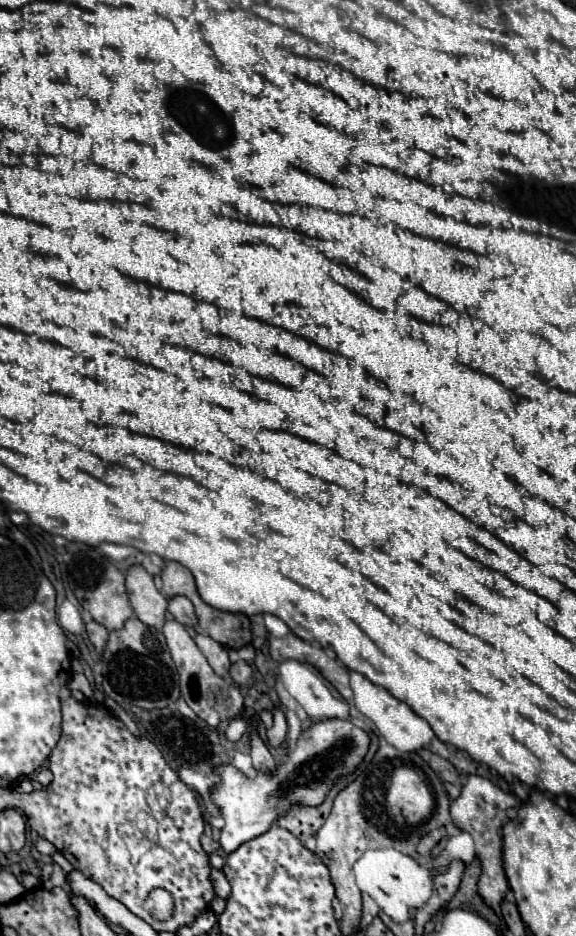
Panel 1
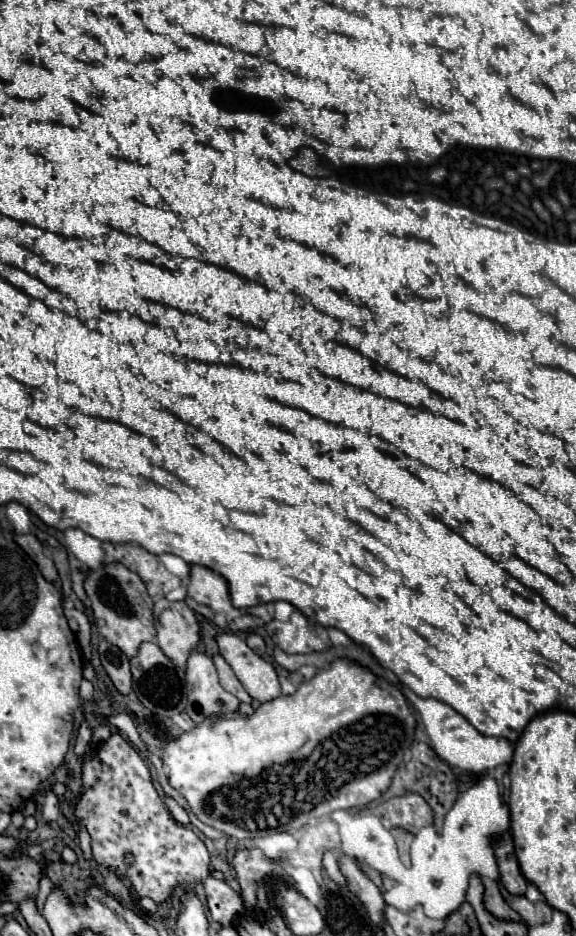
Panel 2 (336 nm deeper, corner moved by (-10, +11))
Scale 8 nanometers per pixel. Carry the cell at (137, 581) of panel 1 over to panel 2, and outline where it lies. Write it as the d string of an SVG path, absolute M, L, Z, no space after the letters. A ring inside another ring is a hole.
M161 598L155 608L155 644L179 668L185 668L189 654L199 644L199 624L195 612L185 602L169 602Z

